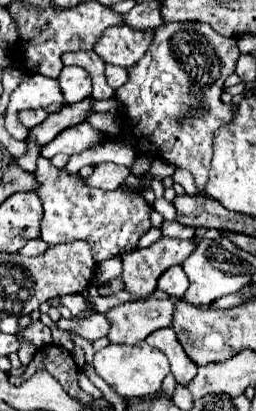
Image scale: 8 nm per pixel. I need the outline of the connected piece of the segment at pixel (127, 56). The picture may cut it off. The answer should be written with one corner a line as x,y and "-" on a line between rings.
118,25
118,27
108,27
100,41
96,43
94,51
112,65
120,67
130,67
140,57
144,57
150,41
152,41
152,31
138,31
132,29
130,25

